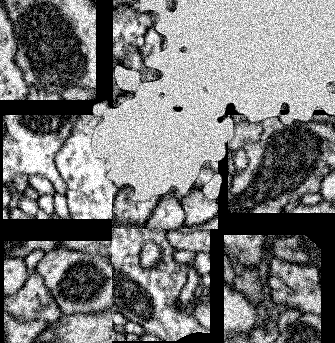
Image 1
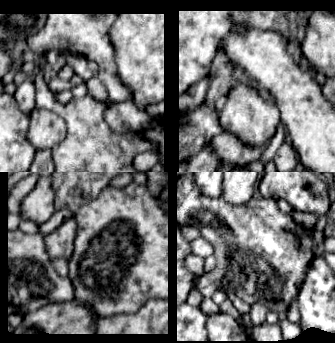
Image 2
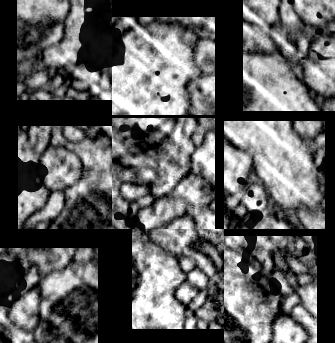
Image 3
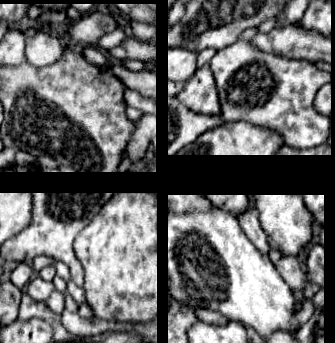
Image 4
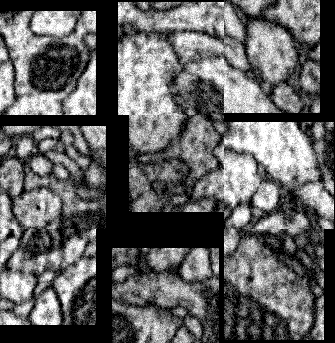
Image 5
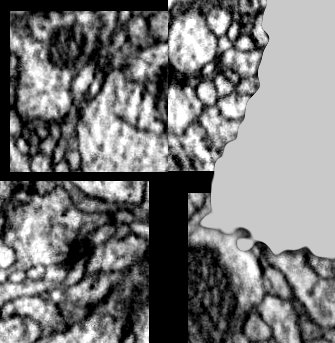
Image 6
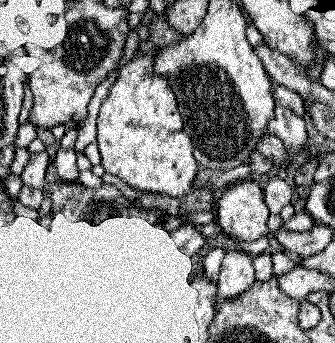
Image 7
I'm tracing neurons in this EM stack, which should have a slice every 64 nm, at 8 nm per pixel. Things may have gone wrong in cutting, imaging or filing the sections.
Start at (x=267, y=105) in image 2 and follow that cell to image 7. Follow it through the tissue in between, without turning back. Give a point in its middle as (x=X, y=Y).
(x=242, y=210)

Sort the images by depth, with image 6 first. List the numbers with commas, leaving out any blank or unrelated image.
6, 7, 1, 4, 5, 3, 2

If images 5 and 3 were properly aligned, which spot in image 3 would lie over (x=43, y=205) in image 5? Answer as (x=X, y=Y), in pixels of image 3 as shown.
(x=66, y=172)

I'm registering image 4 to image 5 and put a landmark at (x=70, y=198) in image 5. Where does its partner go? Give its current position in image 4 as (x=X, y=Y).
(x=62, y=328)

